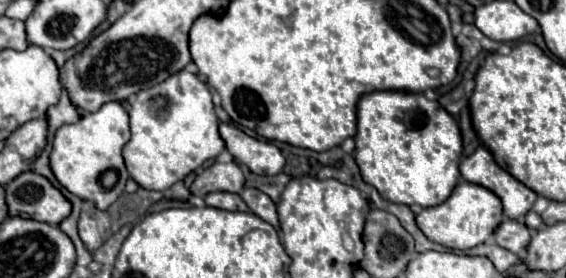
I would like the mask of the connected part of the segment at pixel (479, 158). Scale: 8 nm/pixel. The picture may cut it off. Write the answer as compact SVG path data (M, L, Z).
M484 144L478 146L474 154L470 154L460 162L460 174L464 180L484 186L492 190L496 196L500 196L504 214L508 218L524 216L538 198L536 192L532 192L528 186L518 182L512 174L502 170L494 162L492 152Z

